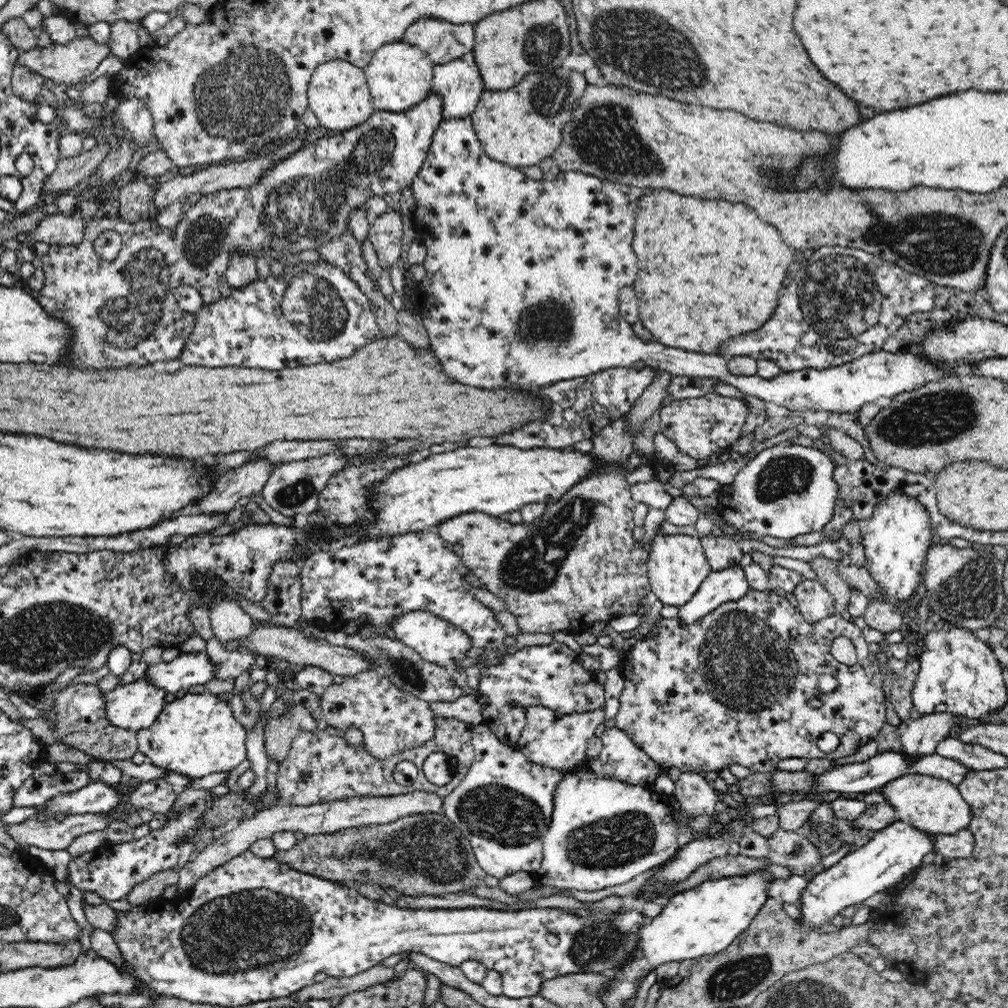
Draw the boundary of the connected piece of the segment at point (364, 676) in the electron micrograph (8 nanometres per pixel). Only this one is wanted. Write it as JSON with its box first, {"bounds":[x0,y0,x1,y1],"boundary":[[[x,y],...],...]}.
{"bounds":[320,670,437,761],"boundary":[[[375,670],[364,671],[355,676],[344,678],[341,684],[332,684],[320,697],[320,704],[326,718],[328,727],[334,727],[346,732],[350,727],[357,728],[363,734],[360,744],[366,749],[366,753],[377,758],[378,761],[386,761],[396,753],[413,749],[426,744],[434,738],[437,730],[437,718],[430,703],[420,700],[418,697],[404,692],[396,684],[392,684],[390,677],[378,673]]]}

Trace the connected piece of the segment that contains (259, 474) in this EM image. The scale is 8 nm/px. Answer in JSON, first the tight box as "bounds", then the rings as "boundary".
{"bounds":[196,458,293,525],"boundary":[[[258,458],[258,460],[252,460],[252,462],[244,462],[242,466],[236,466],[236,468],[232,468],[229,471],[220,474],[219,479],[216,481],[214,488],[210,491],[210,494],[207,494],[204,498],[201,498],[196,505],[197,513],[208,513],[212,514],[212,512],[228,512],[228,510],[232,510],[236,506],[236,502],[240,500],[240,498],[249,498],[250,500],[256,502],[258,506],[264,511],[265,514],[270,516],[270,520],[273,523],[278,525],[290,525],[292,524],[293,519],[284,516],[278,510],[274,510],[263,497],[263,488],[266,484],[266,481],[270,478],[272,471],[278,468],[282,463],[286,462],[274,462],[272,464],[269,460],[262,460],[262,458]]]}

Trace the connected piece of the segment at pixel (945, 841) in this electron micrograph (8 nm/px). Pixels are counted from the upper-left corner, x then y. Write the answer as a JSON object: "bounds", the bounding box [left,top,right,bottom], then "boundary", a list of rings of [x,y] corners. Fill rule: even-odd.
{"bounds":[932,830,974,860],"boundary":[[[962,830],[956,835],[934,834],[932,839],[932,851],[937,860],[968,858],[974,848],[974,836],[971,831]]]}

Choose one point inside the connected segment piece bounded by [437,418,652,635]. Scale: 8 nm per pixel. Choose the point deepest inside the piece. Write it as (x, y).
(578, 564)

